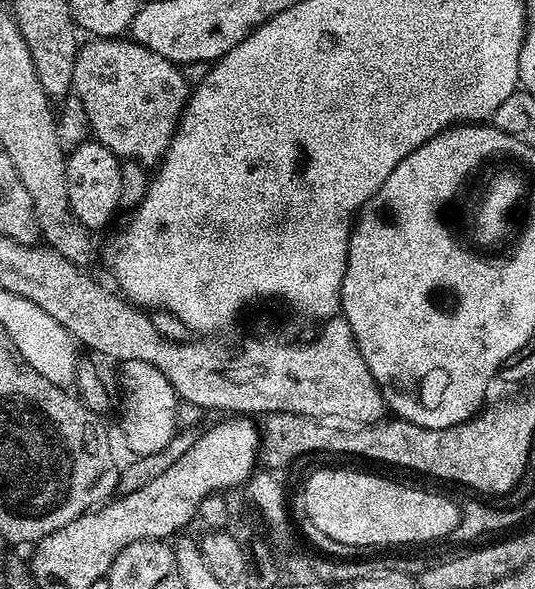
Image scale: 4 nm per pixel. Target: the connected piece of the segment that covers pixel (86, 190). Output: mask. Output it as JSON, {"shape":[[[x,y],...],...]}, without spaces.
{"shape":[[[90,138],[86,143],[71,149],[66,156],[66,194],[70,198],[70,210],[78,222],[89,230],[104,228],[112,220],[112,215],[121,207],[119,195],[122,194],[122,161],[114,155],[106,146],[102,146],[99,140]]]}

